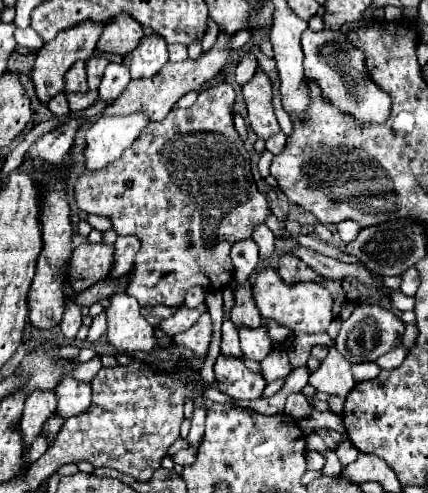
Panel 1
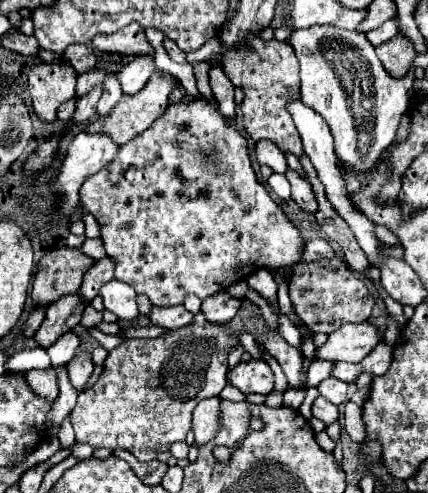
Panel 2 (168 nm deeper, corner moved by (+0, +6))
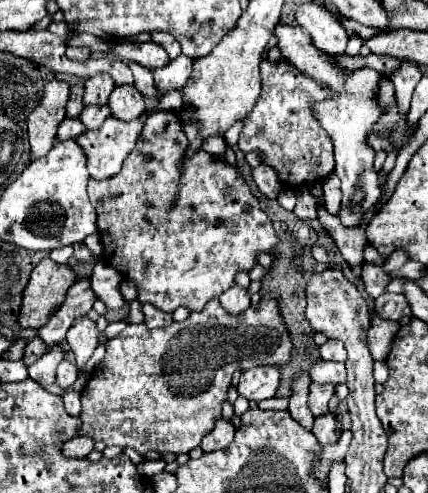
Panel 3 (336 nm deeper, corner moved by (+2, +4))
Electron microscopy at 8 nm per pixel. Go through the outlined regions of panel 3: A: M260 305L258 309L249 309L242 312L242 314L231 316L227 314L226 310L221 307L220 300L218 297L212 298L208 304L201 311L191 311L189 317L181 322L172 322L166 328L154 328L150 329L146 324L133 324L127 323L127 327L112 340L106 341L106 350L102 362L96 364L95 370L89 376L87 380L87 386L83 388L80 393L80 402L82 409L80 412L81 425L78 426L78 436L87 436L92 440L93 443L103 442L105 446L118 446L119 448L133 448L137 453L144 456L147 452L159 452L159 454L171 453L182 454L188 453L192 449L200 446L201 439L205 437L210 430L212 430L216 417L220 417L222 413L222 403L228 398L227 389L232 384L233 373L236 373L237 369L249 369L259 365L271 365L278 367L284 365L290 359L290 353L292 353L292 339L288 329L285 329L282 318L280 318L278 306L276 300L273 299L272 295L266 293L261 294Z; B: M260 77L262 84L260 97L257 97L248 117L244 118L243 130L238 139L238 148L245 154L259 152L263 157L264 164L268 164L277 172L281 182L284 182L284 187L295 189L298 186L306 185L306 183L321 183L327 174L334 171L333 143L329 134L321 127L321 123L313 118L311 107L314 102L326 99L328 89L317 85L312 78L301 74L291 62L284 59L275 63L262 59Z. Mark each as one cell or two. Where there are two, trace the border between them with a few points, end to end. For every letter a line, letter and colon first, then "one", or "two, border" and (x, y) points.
A: one
B: one

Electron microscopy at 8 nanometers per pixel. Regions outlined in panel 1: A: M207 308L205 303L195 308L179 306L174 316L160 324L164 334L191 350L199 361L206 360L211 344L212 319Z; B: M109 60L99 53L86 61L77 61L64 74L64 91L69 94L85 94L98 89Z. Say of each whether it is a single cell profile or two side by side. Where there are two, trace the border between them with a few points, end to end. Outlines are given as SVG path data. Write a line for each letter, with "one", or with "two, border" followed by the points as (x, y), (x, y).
A: two, border (207, 313), (204, 313), (187, 329), (180, 331), (173, 337)
B: two, border (85, 61), (86, 83), (89, 89)

